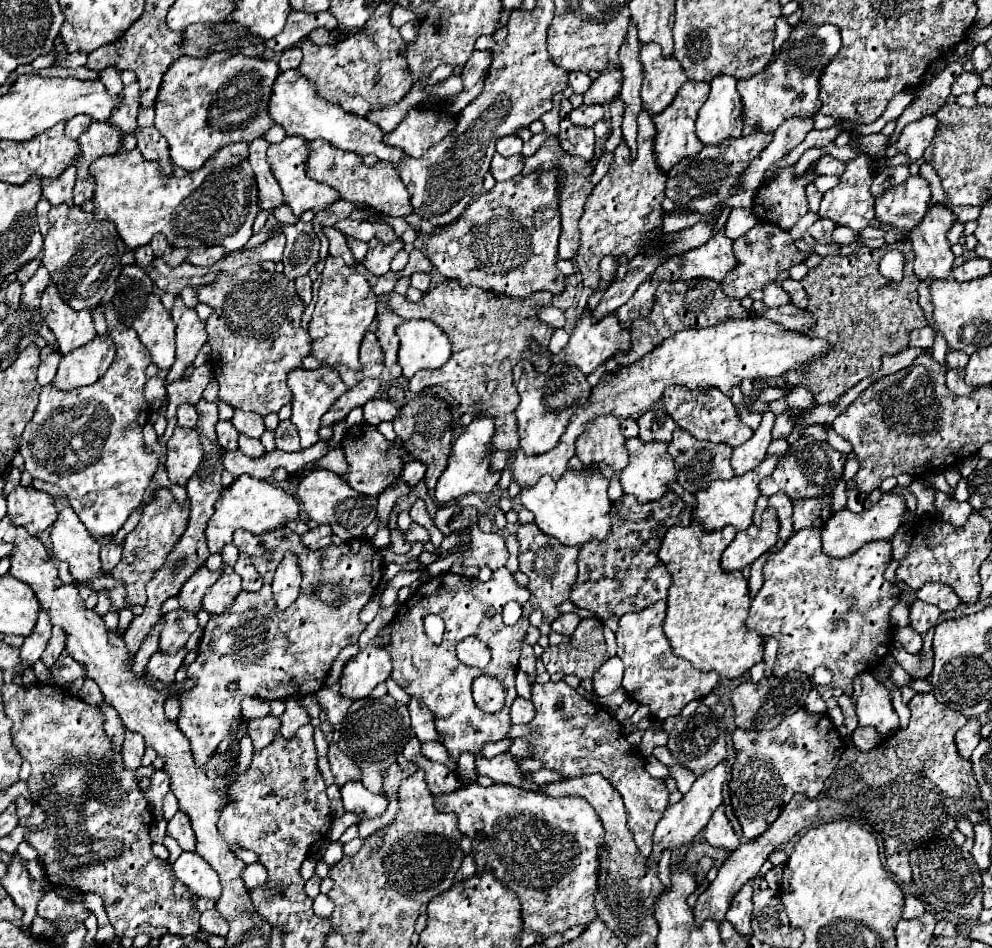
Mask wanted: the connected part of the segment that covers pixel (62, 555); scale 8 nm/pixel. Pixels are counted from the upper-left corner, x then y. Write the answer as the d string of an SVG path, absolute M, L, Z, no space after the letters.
M53 497L53 503L55 503L57 513L59 513L57 519L55 519L55 523L51 525L51 535L49 535L49 537L51 537L51 545L53 545L53 557L69 563L69 571L71 571L71 575L75 577L75 583L77 583L77 585L89 585L93 591L107 589L109 595L111 595L111 601L113 601L113 605L115 605L117 609L129 607L129 609L133 609L135 615L141 613L141 611L143 611L141 605L135 607L135 605L127 605L127 603L123 601L123 583L111 579L111 575L101 573L101 569L99 569L99 549L101 549L101 545L99 545L99 541L95 541L95 539L87 533L85 525L79 521L79 517L77 517L75 511L71 509L71 505L67 505L67 503L63 503L61 499L55 499L55 497Z

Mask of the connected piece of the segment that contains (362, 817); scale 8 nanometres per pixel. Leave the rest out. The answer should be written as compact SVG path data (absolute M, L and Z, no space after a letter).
M349 781L349 785L343 785L341 789L345 811L355 813L359 817L359 823L381 817L387 811L387 797L375 795L363 787L361 781Z

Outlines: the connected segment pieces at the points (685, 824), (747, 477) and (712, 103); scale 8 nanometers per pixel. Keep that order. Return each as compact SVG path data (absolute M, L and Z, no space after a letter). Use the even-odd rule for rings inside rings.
M721 761L711 771L699 775L695 779L693 787L689 789L689 793L685 793L679 803L667 807L667 811L663 813L663 819L657 823L657 829L653 835L653 853L649 855L651 863L659 861L659 855L663 849L677 849L677 847L681 847L681 845L685 845L697 837L697 833L707 825L711 813L723 803L721 791L723 791L725 777L727 777L727 765L725 765L725 761Z
M783 453L779 455L767 455L763 459L761 465L757 465L755 469L743 473L743 475L735 475L731 481L713 481L703 493L697 493L697 507L693 511L693 519L699 521L705 529L721 529L725 525L733 525L737 531L745 531L751 525L751 517L755 511L755 501L761 495L759 491L759 481L767 475L773 473L775 465L779 463L779 459L783 457Z
M717 75L711 81L711 93L697 117L697 137L705 145L721 143L727 137L741 137L743 103L737 91L737 79Z

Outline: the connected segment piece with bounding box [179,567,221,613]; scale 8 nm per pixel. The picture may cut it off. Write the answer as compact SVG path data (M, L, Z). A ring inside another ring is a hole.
M199 567L181 587L179 591L179 607L185 609L187 613L199 613L201 611L201 601L207 589L219 579L219 571L209 571L207 567Z

